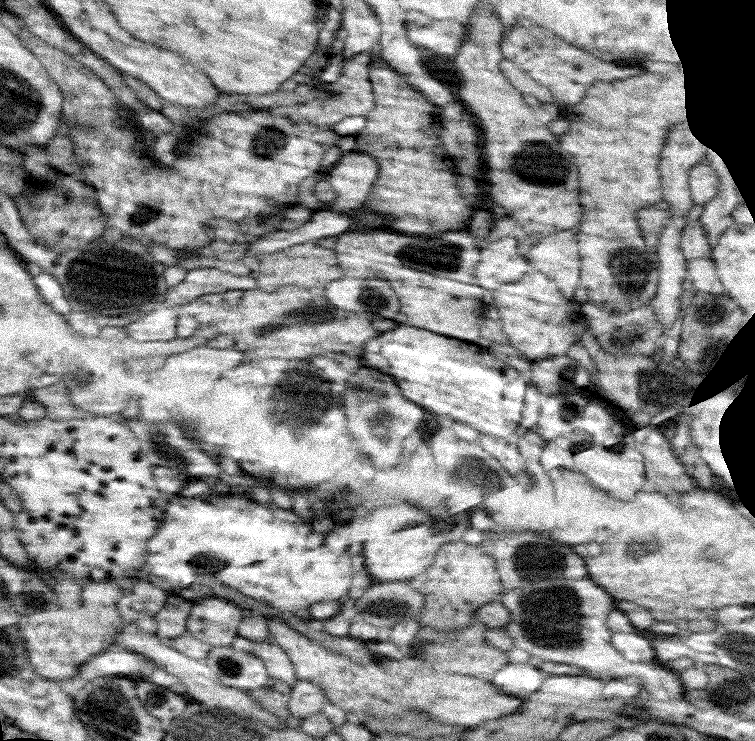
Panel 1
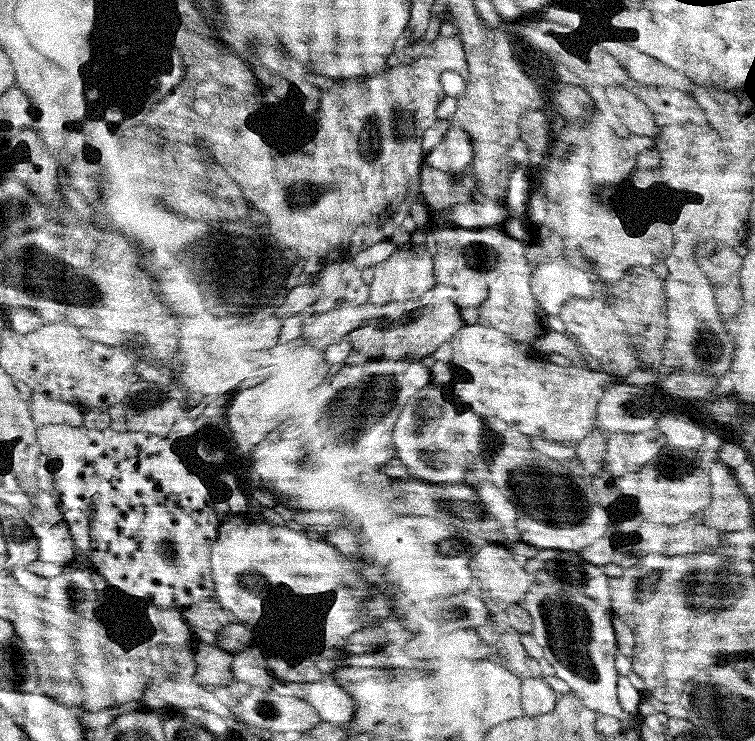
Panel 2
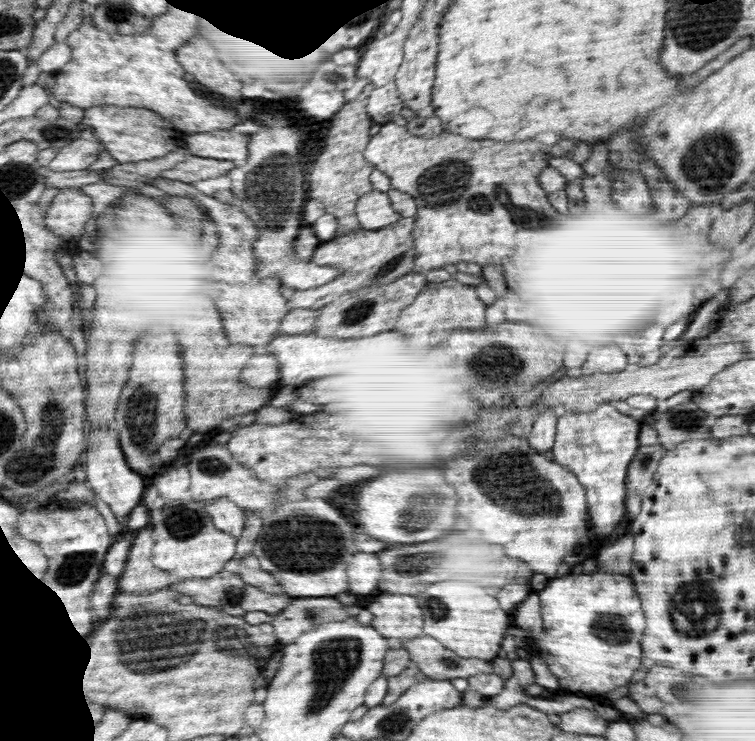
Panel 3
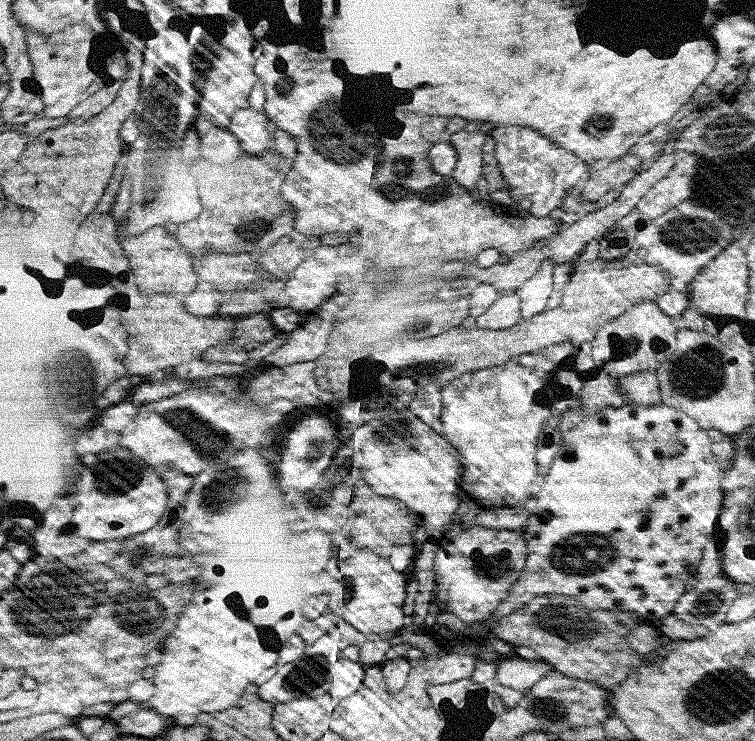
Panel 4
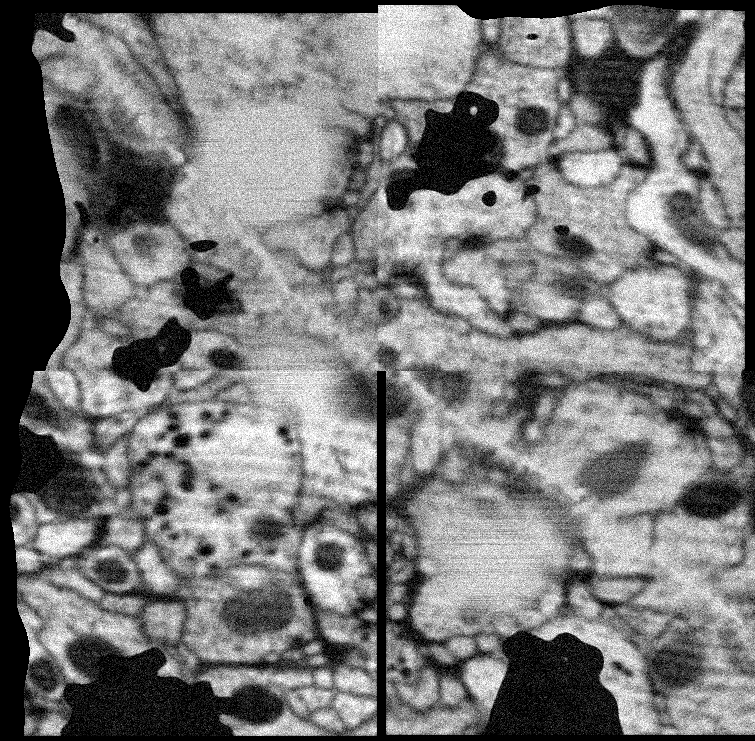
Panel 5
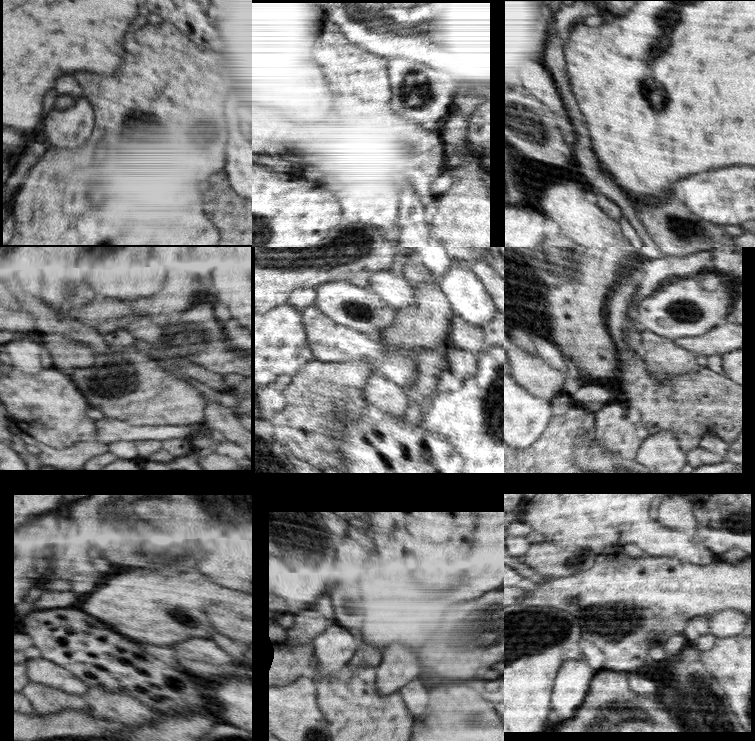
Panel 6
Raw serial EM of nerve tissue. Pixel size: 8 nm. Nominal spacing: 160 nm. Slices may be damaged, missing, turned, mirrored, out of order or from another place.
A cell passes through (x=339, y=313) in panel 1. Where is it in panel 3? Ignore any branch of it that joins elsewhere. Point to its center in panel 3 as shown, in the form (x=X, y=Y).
(x=513, y=359)

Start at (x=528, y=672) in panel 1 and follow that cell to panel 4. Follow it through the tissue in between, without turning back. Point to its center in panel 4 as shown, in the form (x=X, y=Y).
(x=304, y=722)

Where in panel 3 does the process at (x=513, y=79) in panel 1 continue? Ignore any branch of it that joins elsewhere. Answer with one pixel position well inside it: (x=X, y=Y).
(x=203, y=167)

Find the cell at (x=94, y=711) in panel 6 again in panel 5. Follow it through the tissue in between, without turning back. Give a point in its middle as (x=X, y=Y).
(x=424, y=695)

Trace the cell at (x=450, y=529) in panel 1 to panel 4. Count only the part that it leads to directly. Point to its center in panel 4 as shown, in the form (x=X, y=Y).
(x=366, y=592)

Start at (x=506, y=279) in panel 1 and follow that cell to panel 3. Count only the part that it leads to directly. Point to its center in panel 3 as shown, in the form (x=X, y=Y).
(x=307, y=359)

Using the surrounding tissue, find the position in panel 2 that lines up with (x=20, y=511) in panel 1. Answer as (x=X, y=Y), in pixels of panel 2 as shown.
(x=100, y=522)

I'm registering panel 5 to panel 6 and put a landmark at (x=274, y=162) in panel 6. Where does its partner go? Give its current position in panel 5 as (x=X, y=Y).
(x=637, y=392)

